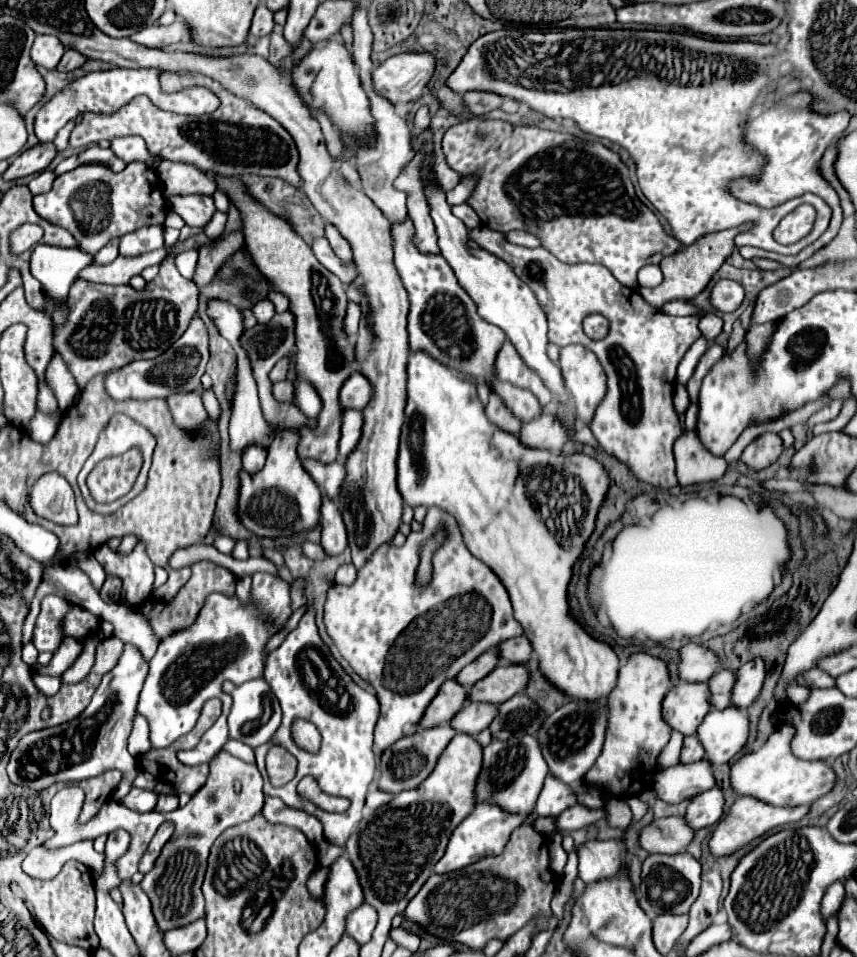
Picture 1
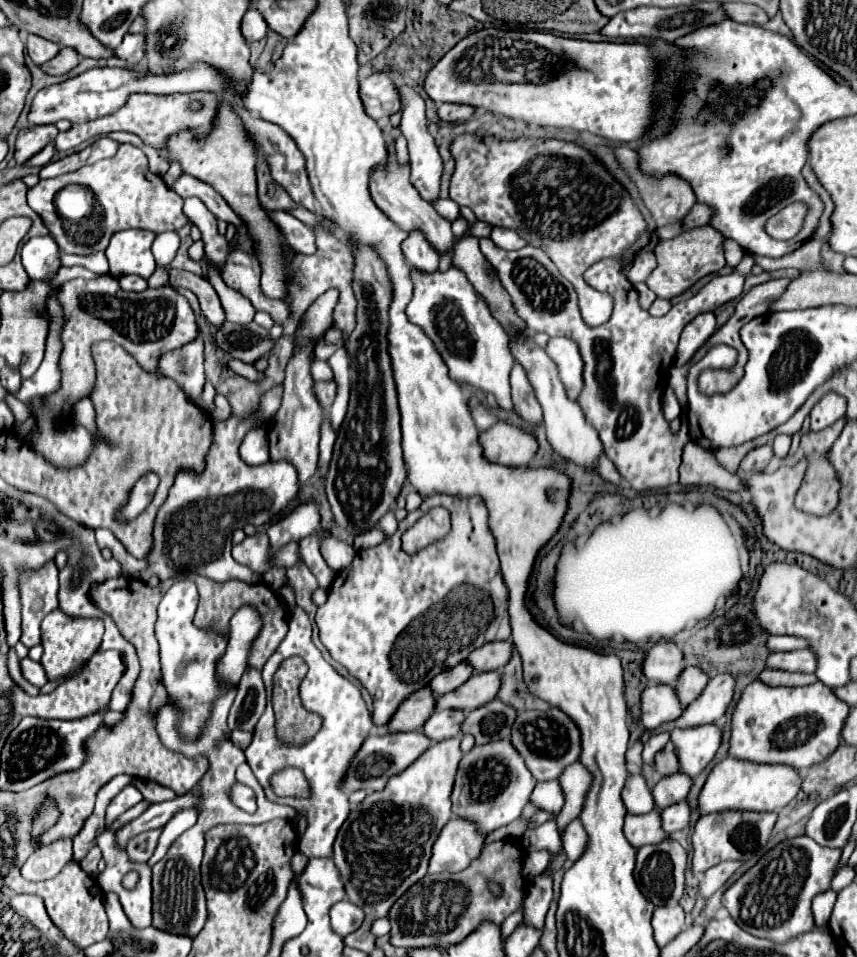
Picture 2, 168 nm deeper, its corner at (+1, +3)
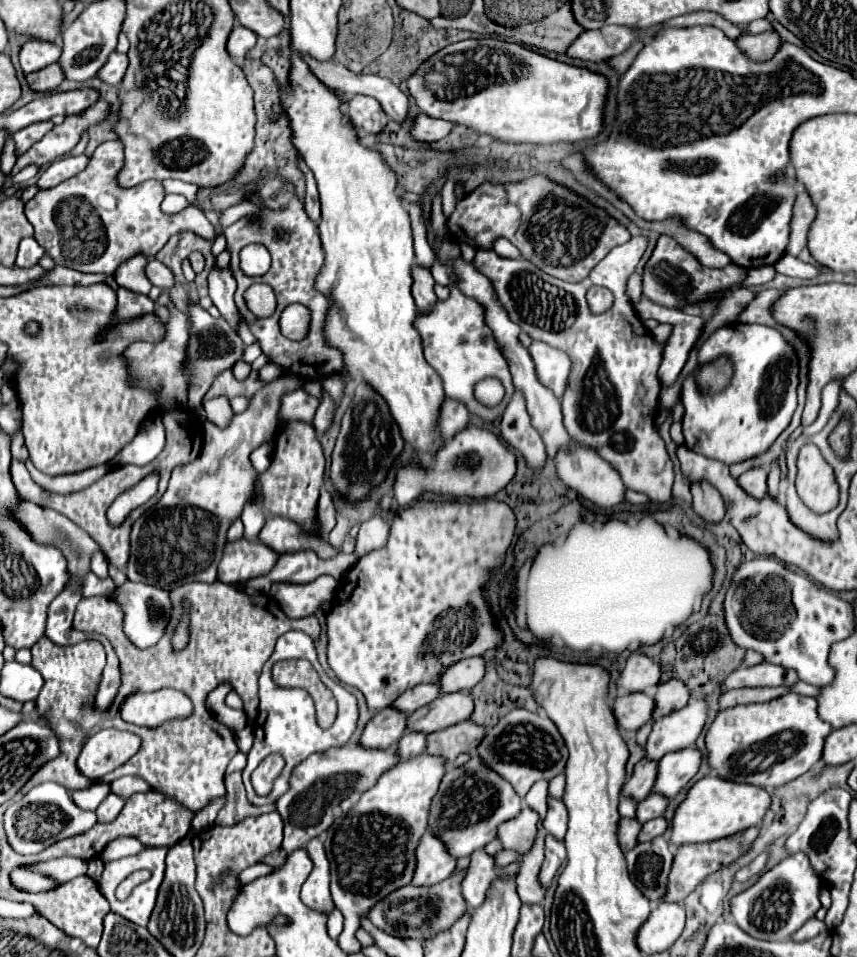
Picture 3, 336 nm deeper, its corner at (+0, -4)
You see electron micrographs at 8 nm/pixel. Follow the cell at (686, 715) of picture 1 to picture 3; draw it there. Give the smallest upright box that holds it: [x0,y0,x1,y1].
[613,694,653,730]

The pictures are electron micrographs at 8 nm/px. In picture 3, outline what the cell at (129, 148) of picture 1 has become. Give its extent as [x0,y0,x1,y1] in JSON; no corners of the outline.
[161,194,189,214]

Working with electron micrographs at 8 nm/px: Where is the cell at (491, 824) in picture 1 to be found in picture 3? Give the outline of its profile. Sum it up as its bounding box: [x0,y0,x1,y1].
[413,834,455,886]

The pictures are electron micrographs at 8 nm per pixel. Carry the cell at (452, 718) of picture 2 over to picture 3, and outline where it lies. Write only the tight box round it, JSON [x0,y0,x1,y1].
[395,734,427,762]

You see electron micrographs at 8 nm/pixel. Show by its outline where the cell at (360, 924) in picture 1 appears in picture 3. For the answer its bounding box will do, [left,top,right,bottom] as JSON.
[327,908,343,940]

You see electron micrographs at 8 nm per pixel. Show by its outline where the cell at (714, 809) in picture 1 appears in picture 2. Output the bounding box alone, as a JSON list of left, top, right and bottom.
[662,801,692,833]

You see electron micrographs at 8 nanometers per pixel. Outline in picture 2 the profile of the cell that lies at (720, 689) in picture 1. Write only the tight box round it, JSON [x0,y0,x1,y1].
[676,667,710,705]

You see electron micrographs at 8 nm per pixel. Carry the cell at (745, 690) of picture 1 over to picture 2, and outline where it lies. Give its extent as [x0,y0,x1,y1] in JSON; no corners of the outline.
[644,673,736,741]

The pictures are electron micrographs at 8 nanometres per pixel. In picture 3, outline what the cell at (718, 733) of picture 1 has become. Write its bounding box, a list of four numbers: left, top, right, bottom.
[653,748,701,798]

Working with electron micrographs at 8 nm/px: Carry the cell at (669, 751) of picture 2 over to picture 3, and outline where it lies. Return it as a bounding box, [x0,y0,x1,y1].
[621,760,657,802]

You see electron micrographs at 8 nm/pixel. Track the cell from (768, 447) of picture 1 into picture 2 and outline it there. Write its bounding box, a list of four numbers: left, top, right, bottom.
[740,445,772,471]

